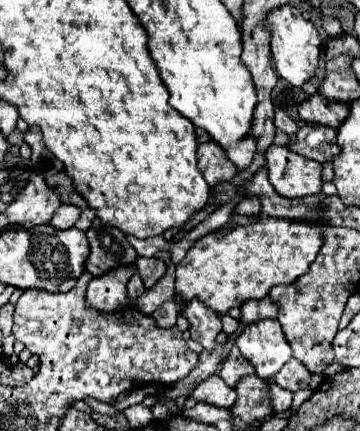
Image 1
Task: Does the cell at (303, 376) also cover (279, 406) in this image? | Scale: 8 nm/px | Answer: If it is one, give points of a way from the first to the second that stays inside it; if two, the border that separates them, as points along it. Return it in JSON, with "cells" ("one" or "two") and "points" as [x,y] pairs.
{"cells":"two","points":[[273,379],[275,385],[281,386],[282,388],[285,388],[286,390],[289,390],[291,393],[293,393]]}

